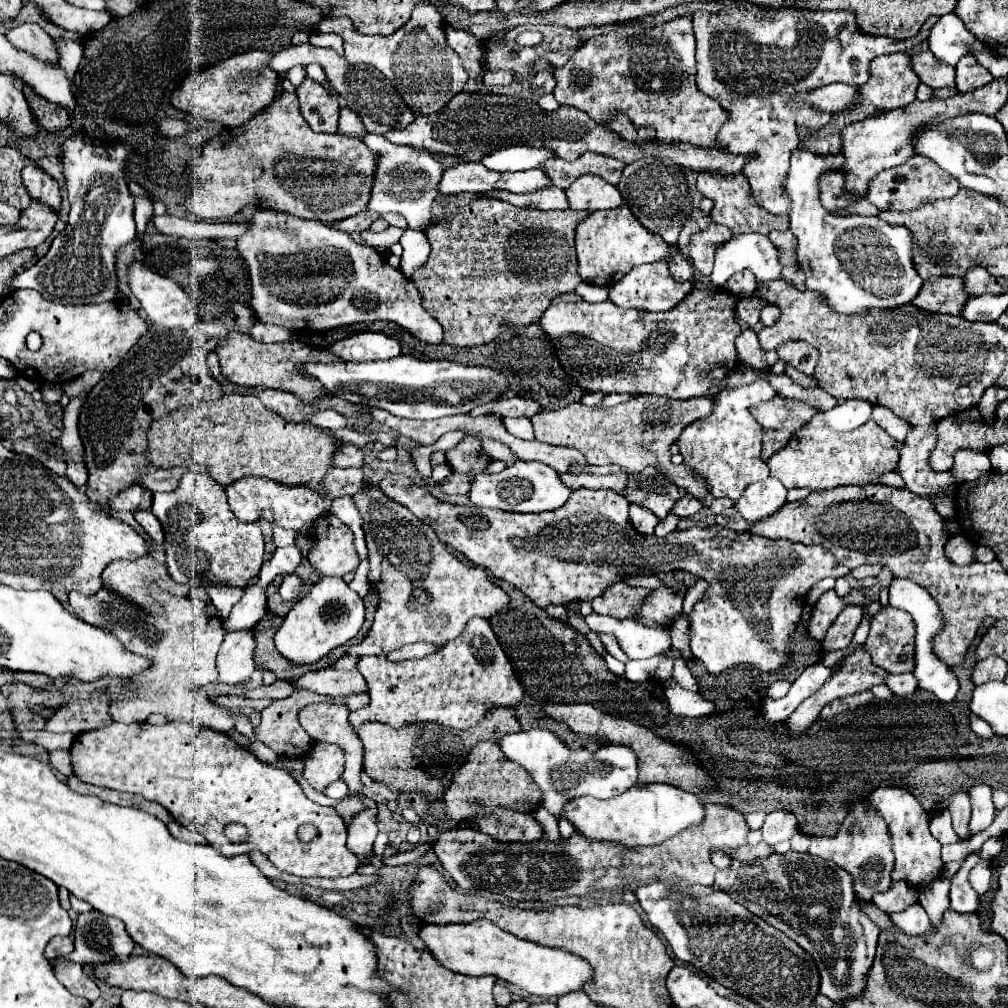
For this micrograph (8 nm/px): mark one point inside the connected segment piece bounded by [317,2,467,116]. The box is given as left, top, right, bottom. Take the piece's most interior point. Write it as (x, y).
(416, 58)

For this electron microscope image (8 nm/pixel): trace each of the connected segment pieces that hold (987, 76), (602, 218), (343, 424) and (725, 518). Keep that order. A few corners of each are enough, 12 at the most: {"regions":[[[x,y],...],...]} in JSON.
{"regions":[[[975,56],[957,64],[957,90],[971,92],[993,80]],[[627,206],[575,228],[577,274],[611,286],[659,260],[697,282],[687,256],[647,232]],[[317,410],[307,422],[323,428],[347,428],[347,418],[335,410]],[[735,508],[716,516],[716,523],[735,532],[747,532],[751,523]]]}

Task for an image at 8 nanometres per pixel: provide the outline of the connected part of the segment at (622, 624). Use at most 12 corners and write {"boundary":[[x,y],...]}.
{"boundary":[[589,614],[593,632],[613,632],[629,660],[671,648],[667,628]]}

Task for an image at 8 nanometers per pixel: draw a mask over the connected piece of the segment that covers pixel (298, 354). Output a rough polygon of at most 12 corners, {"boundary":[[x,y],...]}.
{"boundary":[[231,332],[215,352],[229,382],[333,396],[303,364],[343,362],[301,340]]}

